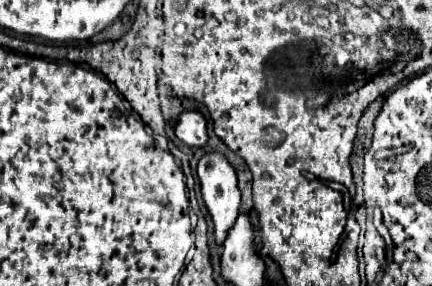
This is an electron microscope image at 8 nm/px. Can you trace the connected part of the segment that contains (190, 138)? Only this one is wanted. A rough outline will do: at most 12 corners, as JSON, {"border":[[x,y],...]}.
{"border":[[198,109],[178,115],[174,133],[190,147],[208,141],[206,119]]}

